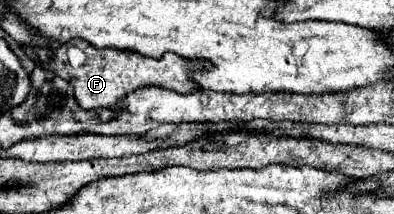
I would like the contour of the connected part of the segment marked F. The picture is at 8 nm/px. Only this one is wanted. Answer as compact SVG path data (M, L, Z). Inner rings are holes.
M74 39L72 45L86 53L86 63L82 67L72 67L68 63L68 57L66 57L68 45L58 47L50 57L50 61L40 63L40 67L66 79L74 87L74 97L82 109L98 109L98 107L114 109L116 103L126 93L144 85L156 85L178 93L188 93L196 89L196 85L190 81L192 65L184 63L184 59L180 59L178 55L164 55L164 59L158 61L158 59L144 59L144 55L132 55L132 51L96 51L94 47L88 47L88 43L78 39Z

